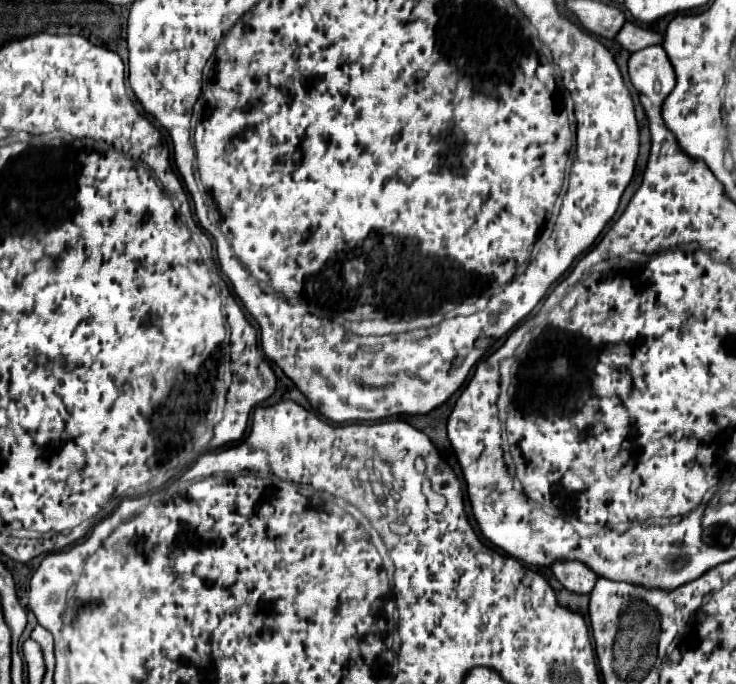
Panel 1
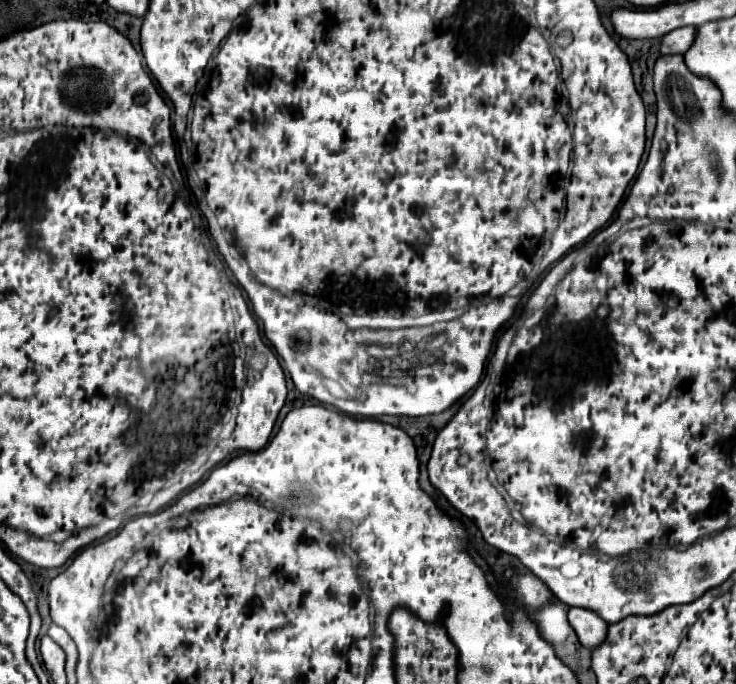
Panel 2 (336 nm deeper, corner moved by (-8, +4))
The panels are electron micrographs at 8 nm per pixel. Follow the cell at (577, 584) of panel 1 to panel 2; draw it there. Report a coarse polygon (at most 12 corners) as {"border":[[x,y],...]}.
{"border":[[569,608],[569,622],[587,648],[599,646],[607,622],[591,610]]}

